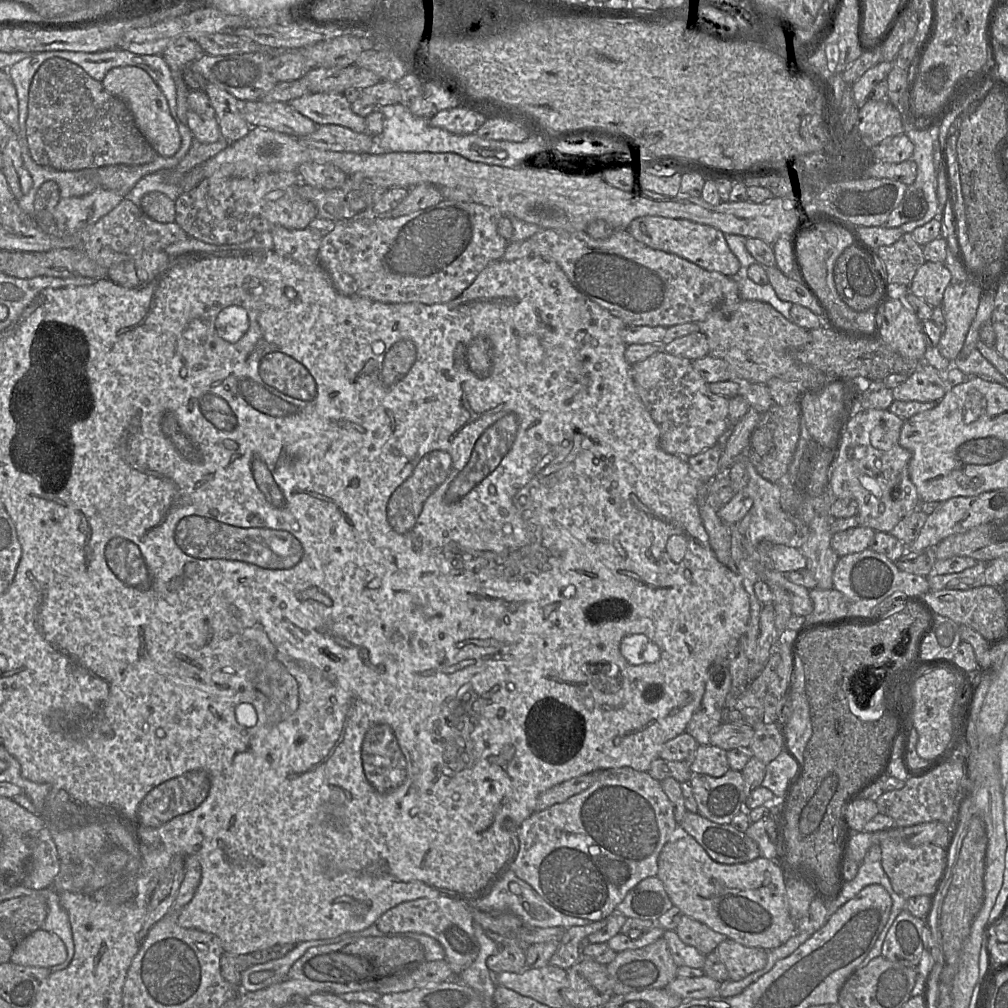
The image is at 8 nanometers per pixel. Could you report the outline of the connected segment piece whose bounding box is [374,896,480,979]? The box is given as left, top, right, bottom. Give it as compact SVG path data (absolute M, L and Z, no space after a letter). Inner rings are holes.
M437 896L402 902L382 914L374 925L383 933L412 932L436 939L444 948L445 960L455 979L475 961L480 950L473 921L471 901Z

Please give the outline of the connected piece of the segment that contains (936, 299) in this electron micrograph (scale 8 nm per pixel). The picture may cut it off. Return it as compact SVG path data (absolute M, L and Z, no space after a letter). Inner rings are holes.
M926 261L917 269L909 290L932 308L941 307L951 278L950 271L943 263Z

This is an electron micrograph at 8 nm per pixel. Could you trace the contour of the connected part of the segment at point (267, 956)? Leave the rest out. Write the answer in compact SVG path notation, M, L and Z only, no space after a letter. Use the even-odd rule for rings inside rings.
M278 944L249 954L233 955L222 952L220 971L222 977L230 984L240 983L241 973L248 967L283 957L297 944Z

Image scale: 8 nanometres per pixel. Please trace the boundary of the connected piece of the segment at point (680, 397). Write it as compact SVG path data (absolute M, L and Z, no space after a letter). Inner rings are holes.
M659 352L632 366L637 392L660 429L660 447L669 454L689 458L713 447L731 427L730 399L713 394L693 368L693 361Z

